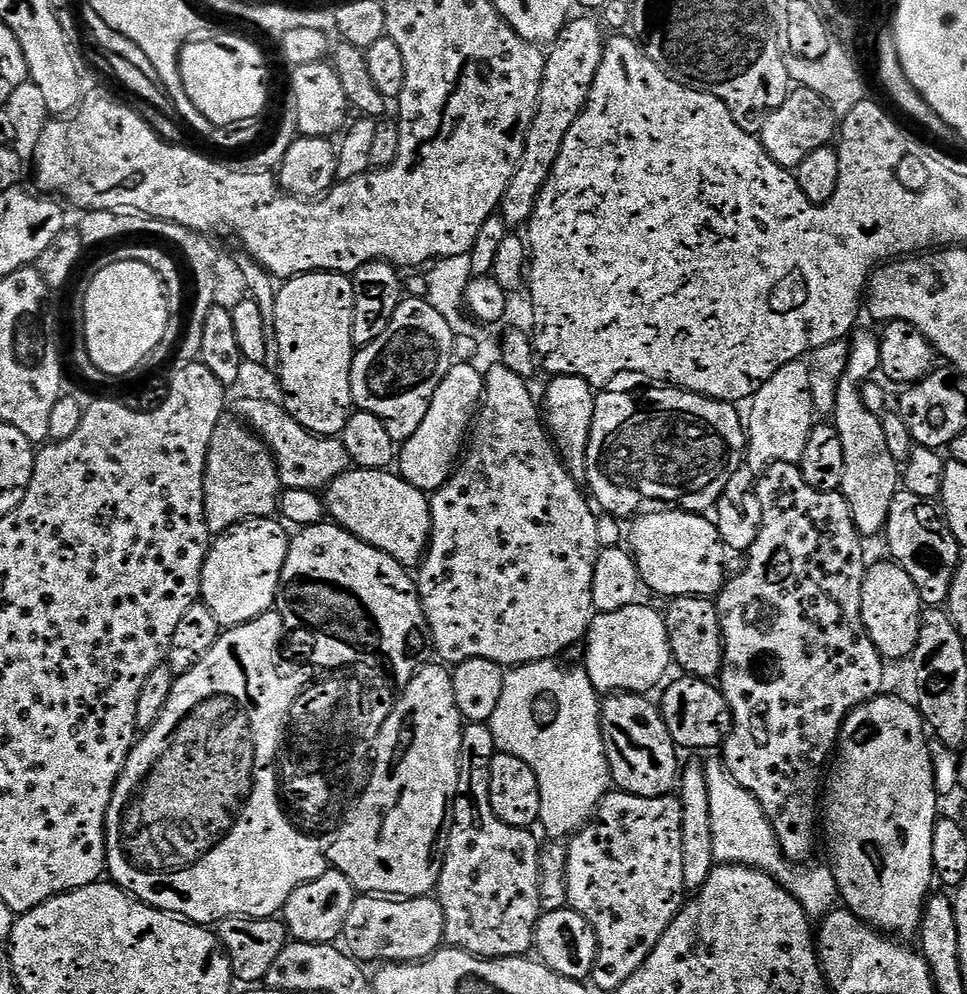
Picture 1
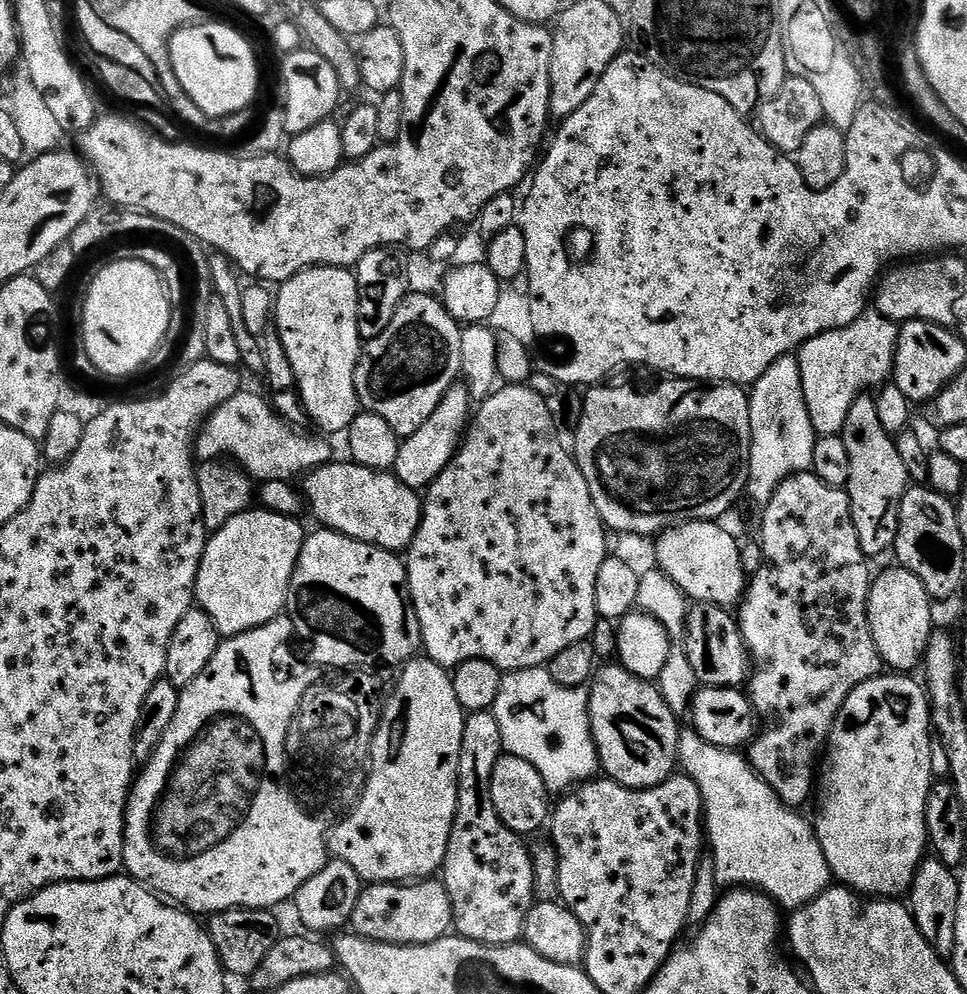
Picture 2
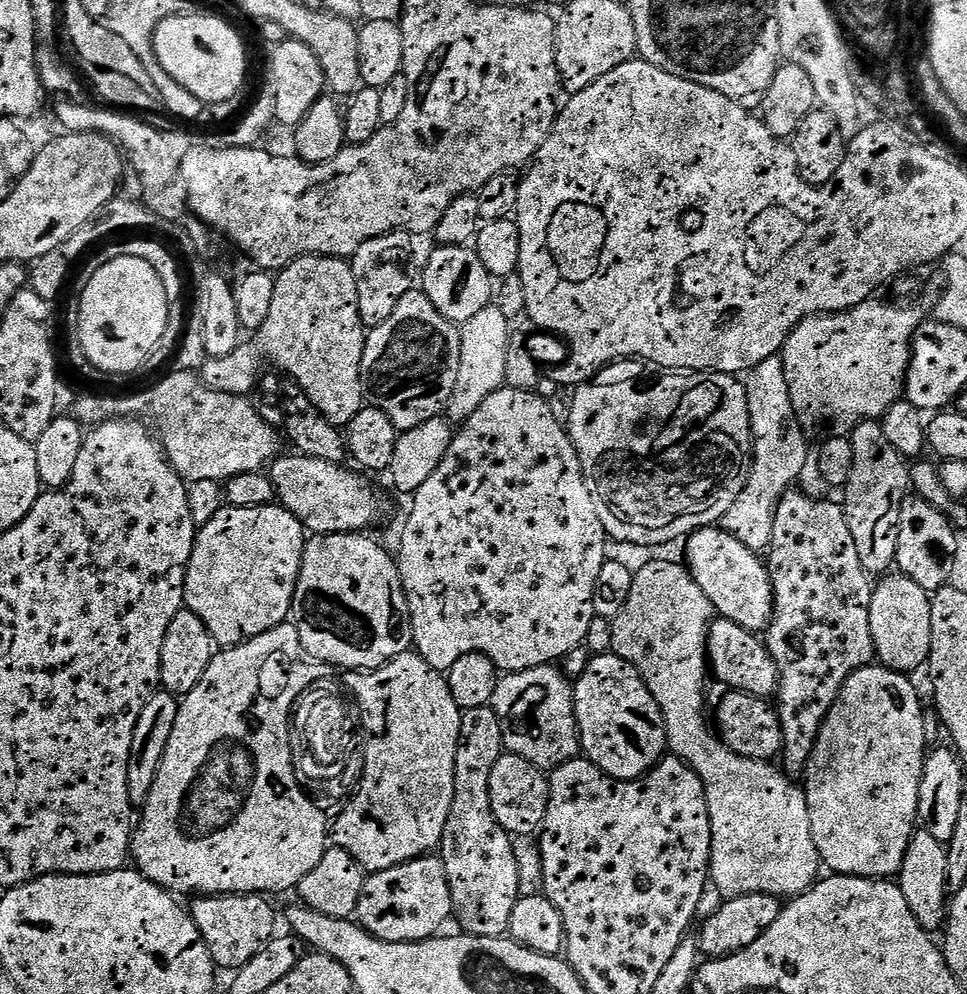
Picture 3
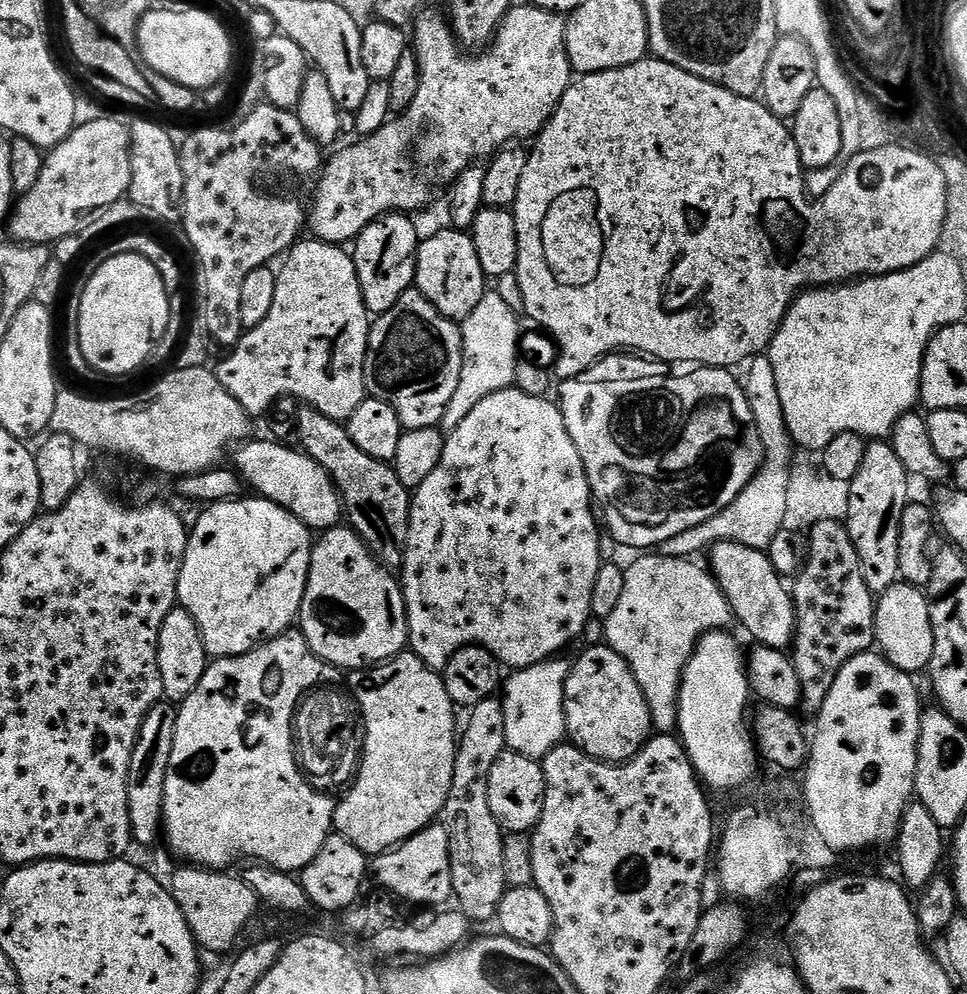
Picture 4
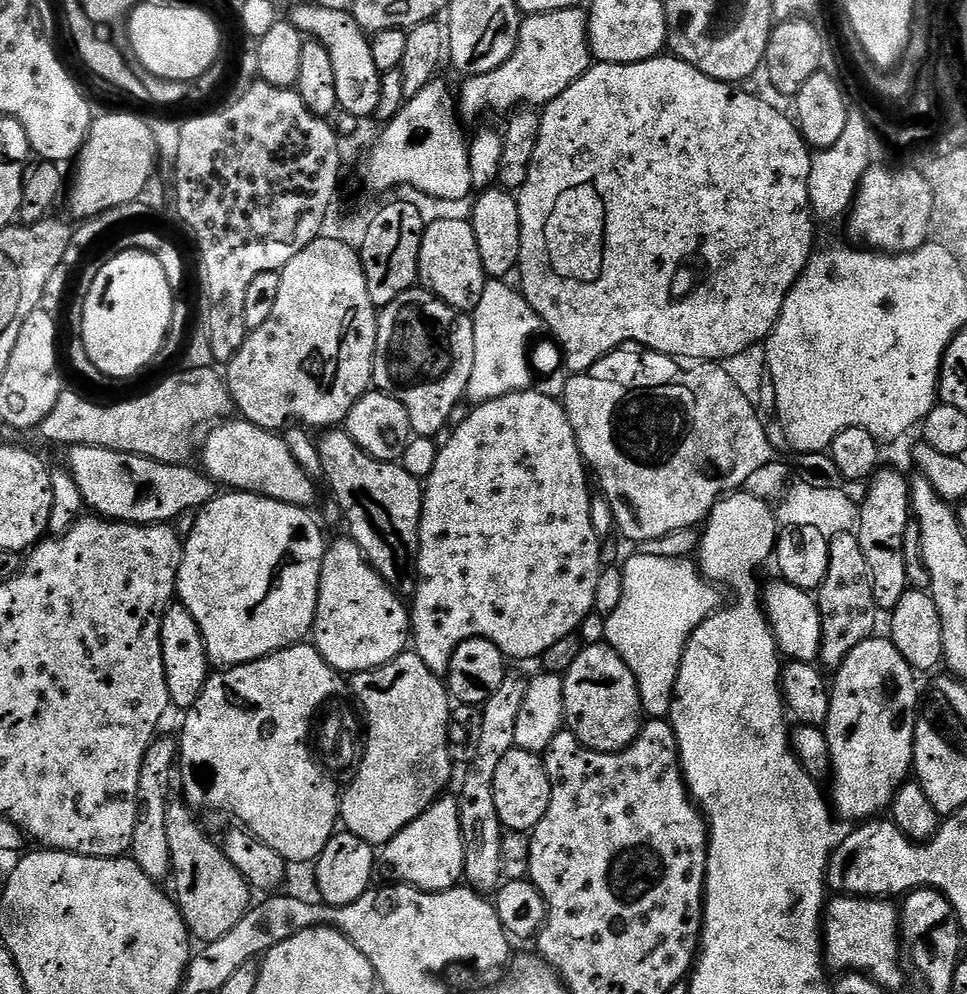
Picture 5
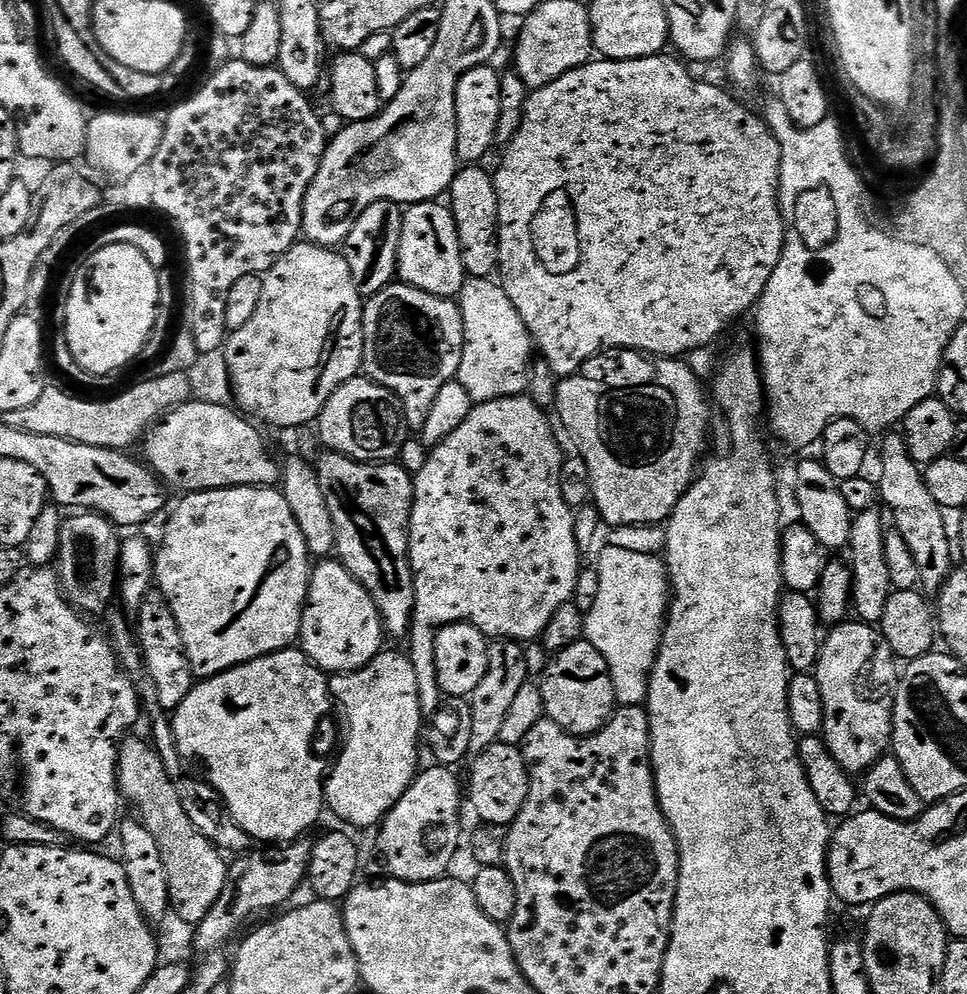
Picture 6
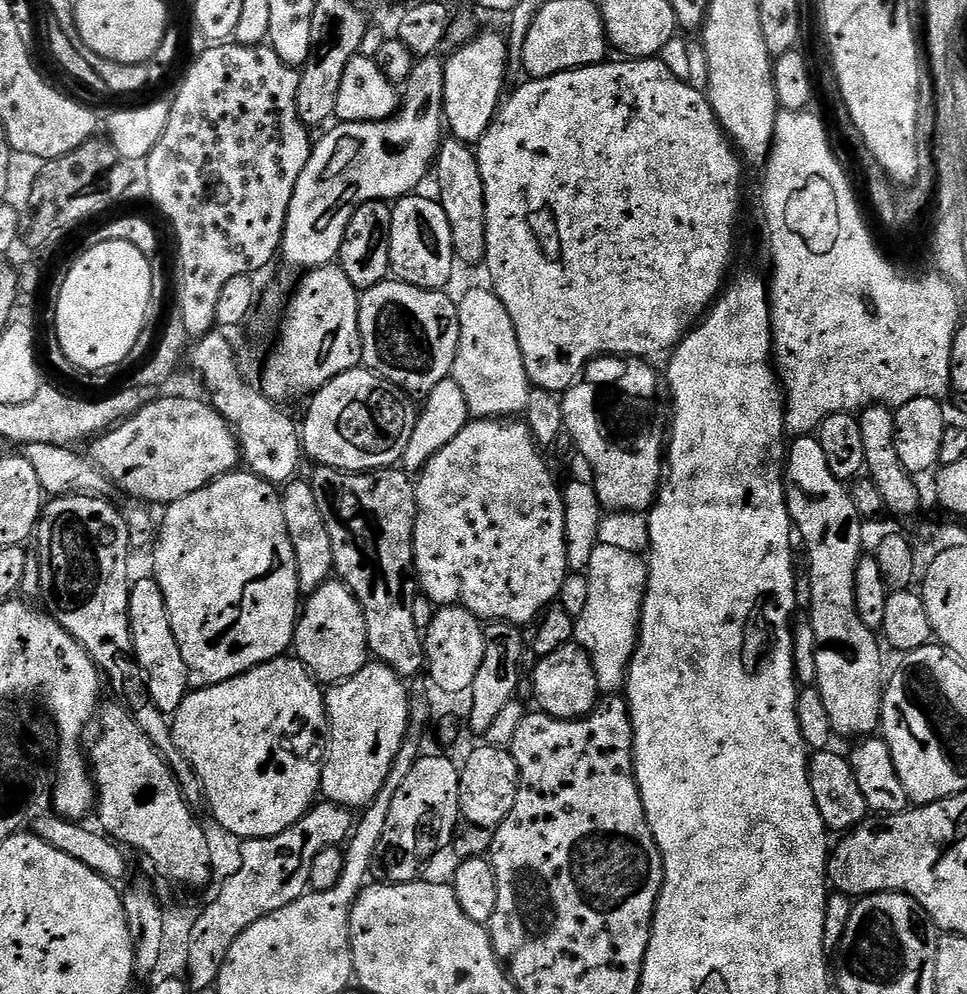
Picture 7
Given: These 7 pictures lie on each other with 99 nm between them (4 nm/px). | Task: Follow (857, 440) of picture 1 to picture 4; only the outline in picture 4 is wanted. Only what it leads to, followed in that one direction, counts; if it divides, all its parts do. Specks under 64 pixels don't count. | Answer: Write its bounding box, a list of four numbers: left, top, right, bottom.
[846,442,910,594]

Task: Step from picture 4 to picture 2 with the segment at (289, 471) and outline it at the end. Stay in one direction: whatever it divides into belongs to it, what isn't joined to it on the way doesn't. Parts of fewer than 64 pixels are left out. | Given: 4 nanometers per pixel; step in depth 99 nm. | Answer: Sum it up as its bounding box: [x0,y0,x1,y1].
[302,462,422,553]

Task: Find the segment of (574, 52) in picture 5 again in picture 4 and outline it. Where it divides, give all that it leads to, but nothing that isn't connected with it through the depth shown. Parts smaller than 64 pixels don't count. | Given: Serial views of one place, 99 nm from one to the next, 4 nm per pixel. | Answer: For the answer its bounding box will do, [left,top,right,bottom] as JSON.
[306,6,574,246]

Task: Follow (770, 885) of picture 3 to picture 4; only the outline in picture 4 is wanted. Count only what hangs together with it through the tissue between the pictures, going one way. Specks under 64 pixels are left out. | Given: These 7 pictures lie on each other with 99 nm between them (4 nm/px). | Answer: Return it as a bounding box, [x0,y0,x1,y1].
[603,554,733,734]

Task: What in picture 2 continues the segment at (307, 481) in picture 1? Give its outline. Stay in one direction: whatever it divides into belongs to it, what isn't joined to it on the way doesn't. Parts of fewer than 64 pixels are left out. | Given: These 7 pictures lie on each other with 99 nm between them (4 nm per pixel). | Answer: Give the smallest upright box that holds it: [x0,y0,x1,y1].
[194,390,333,482]

